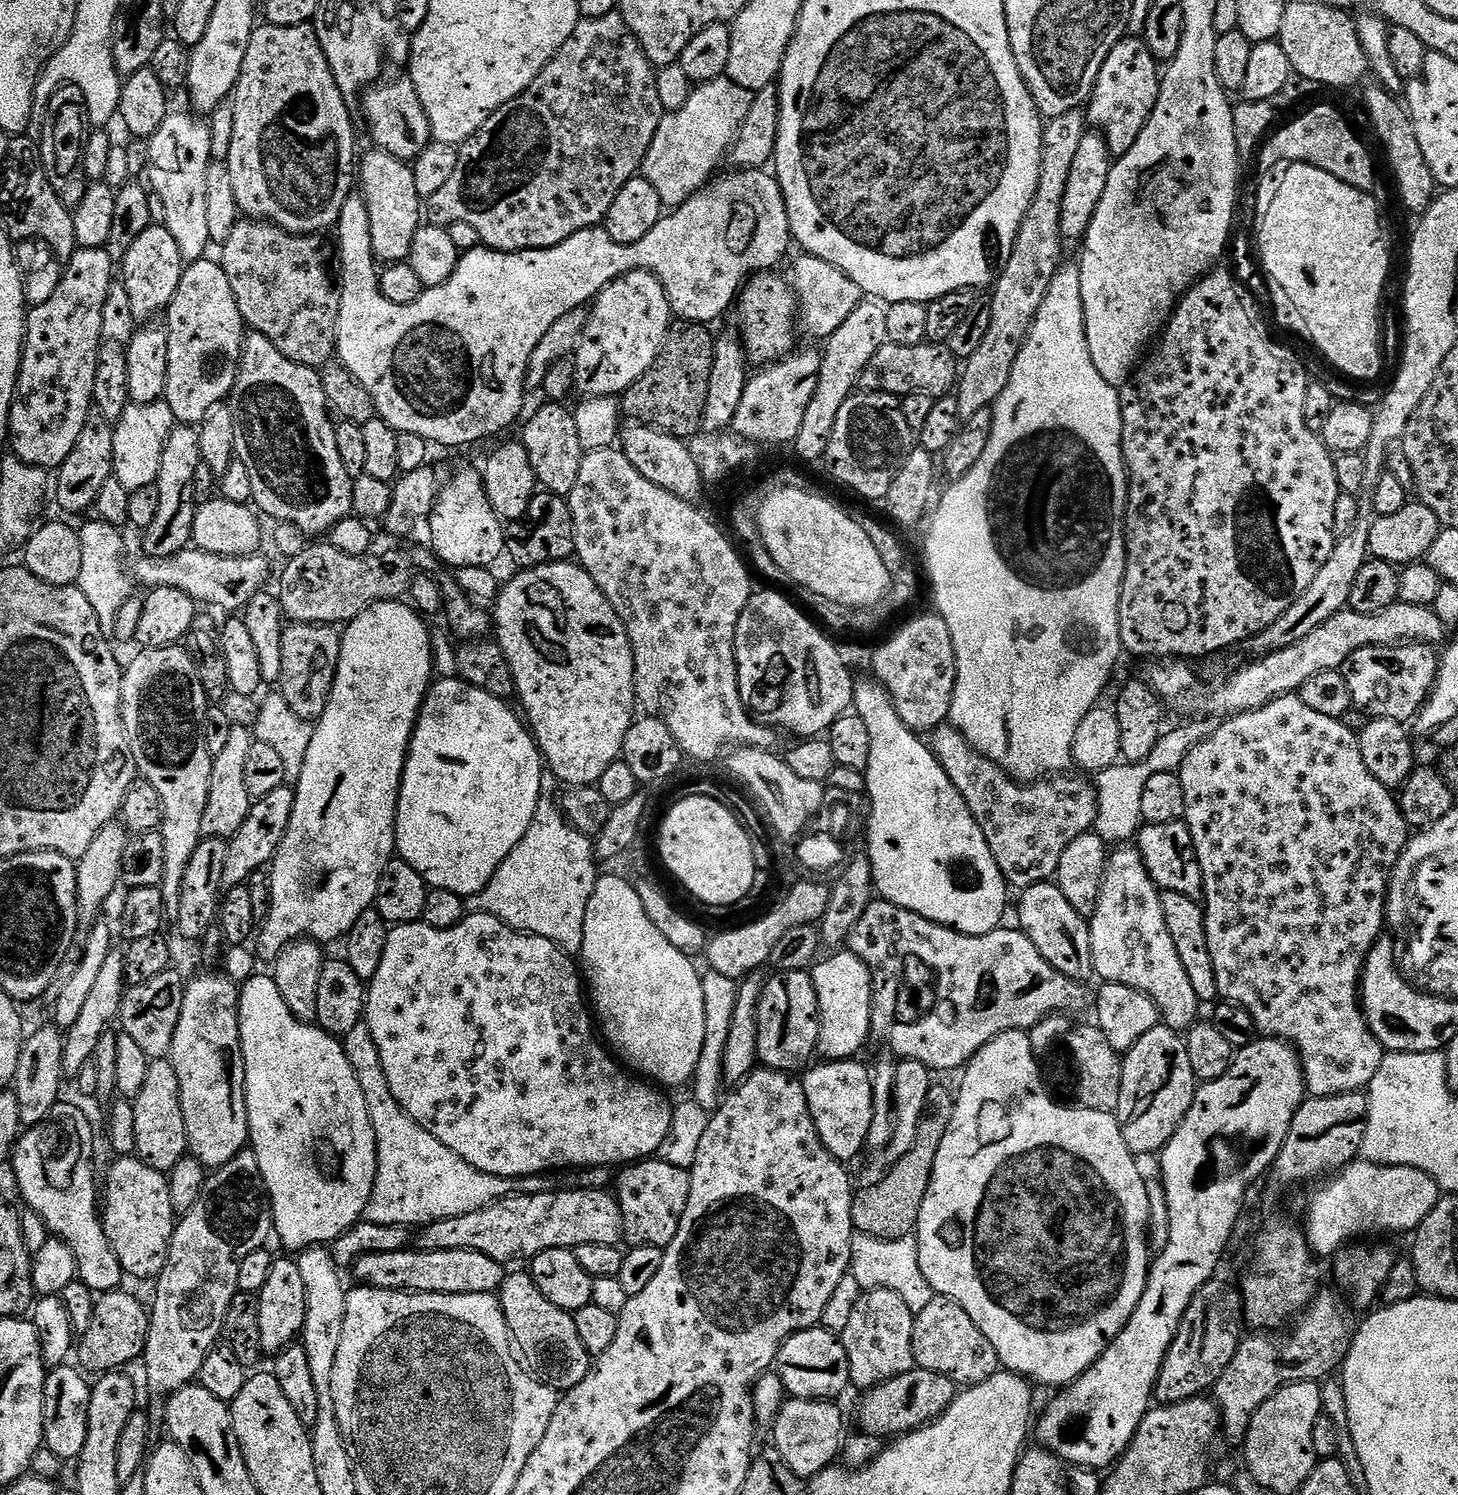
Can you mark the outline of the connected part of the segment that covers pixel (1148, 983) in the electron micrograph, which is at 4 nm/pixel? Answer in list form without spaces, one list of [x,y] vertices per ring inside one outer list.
[[[1120,846],[1109,855],[1108,865],[1104,868],[1102,890],[1098,894],[1098,906],[1090,918],[1090,950],[1092,951],[1092,970],[1101,981],[1110,984],[1125,984],[1134,990],[1144,992],[1156,1004],[1163,1023],[1173,1031],[1183,1033],[1197,1023],[1196,1016],[1202,1008],[1198,994],[1194,994],[1194,986],[1190,986],[1190,978],[1178,958],[1178,950],[1174,950],[1174,940],[1170,938],[1170,930],[1166,930],[1166,920],[1162,918],[1160,892],[1150,878],[1146,866],[1140,857],[1140,849],[1135,846]]]

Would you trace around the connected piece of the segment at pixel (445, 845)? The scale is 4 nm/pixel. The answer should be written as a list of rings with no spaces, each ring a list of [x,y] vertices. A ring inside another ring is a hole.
[[[459,678],[452,680],[437,679],[424,695],[424,704],[420,708],[420,717],[416,719],[416,729],[412,732],[412,740],[408,743],[408,761],[404,764],[404,777],[400,783],[400,797],[396,803],[396,852],[399,859],[404,860],[424,879],[429,889],[441,888],[452,891],[461,898],[476,896],[492,881],[498,866],[522,842],[526,830],[534,822],[534,814],[541,800],[540,787],[546,783],[546,768],[542,763],[540,749],[525,721],[508,709],[505,701],[494,698],[494,694],[486,694],[486,690],[478,690],[478,686],[470,686]]]

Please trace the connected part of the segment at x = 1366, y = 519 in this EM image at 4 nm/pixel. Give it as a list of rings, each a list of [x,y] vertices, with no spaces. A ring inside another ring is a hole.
[[[1364,491],[1364,494],[1360,494],[1358,499],[1358,516],[1352,530],[1337,539],[1336,546],[1331,552],[1331,558],[1322,566],[1318,577],[1311,582],[1310,590],[1302,593],[1292,603],[1290,610],[1286,610],[1286,614],[1282,614],[1282,618],[1278,618],[1273,624],[1266,626],[1266,630],[1262,630],[1257,636],[1252,637],[1250,647],[1252,647],[1251,655],[1253,657],[1268,656],[1271,652],[1286,650],[1286,646],[1294,646],[1294,642],[1298,642],[1298,638],[1306,638],[1306,634],[1310,634],[1310,630],[1316,630],[1322,622],[1326,622],[1326,619],[1345,609],[1354,580],[1368,559],[1370,528],[1376,517],[1371,491]]]

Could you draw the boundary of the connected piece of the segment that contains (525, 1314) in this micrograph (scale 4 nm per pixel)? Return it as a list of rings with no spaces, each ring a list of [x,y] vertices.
[[[527,1271],[516,1272],[513,1276],[512,1273],[505,1275],[498,1299],[519,1359],[535,1380],[541,1380],[546,1386],[555,1388],[557,1393],[563,1394],[588,1376],[594,1360],[586,1346],[582,1346],[582,1338],[578,1338],[573,1313],[564,1312],[554,1306],[554,1302],[546,1302],[546,1298],[542,1298],[542,1290],[534,1286]]]

